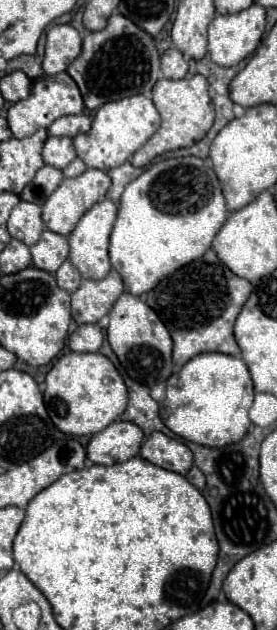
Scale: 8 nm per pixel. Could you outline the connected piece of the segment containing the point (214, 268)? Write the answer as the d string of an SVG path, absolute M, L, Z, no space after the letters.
M209 249L197 263L175 271L149 291L147 305L157 311L173 337L173 363L181 367L191 357L207 351L239 355L239 345L233 337L233 323L249 299L251 289L253 287L247 279L229 271Z

